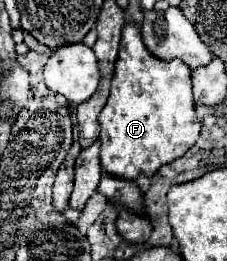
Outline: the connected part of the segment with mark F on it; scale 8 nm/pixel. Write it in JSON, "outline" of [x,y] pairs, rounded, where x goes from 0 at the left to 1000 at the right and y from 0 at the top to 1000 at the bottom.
{"outline":[[[559,92],[533,138],[524,222],[507,245],[507,291],[489,314],[489,360],[463,414],[436,437],[445,475],[445,644],[480,674],[542,690],[604,690],[621,667],[674,674],[718,628],[797,605],[877,529],[877,452],[859,437],[859,391],[841,352],[841,268],[789,230],[718,238],[656,207],[604,100]]]}

